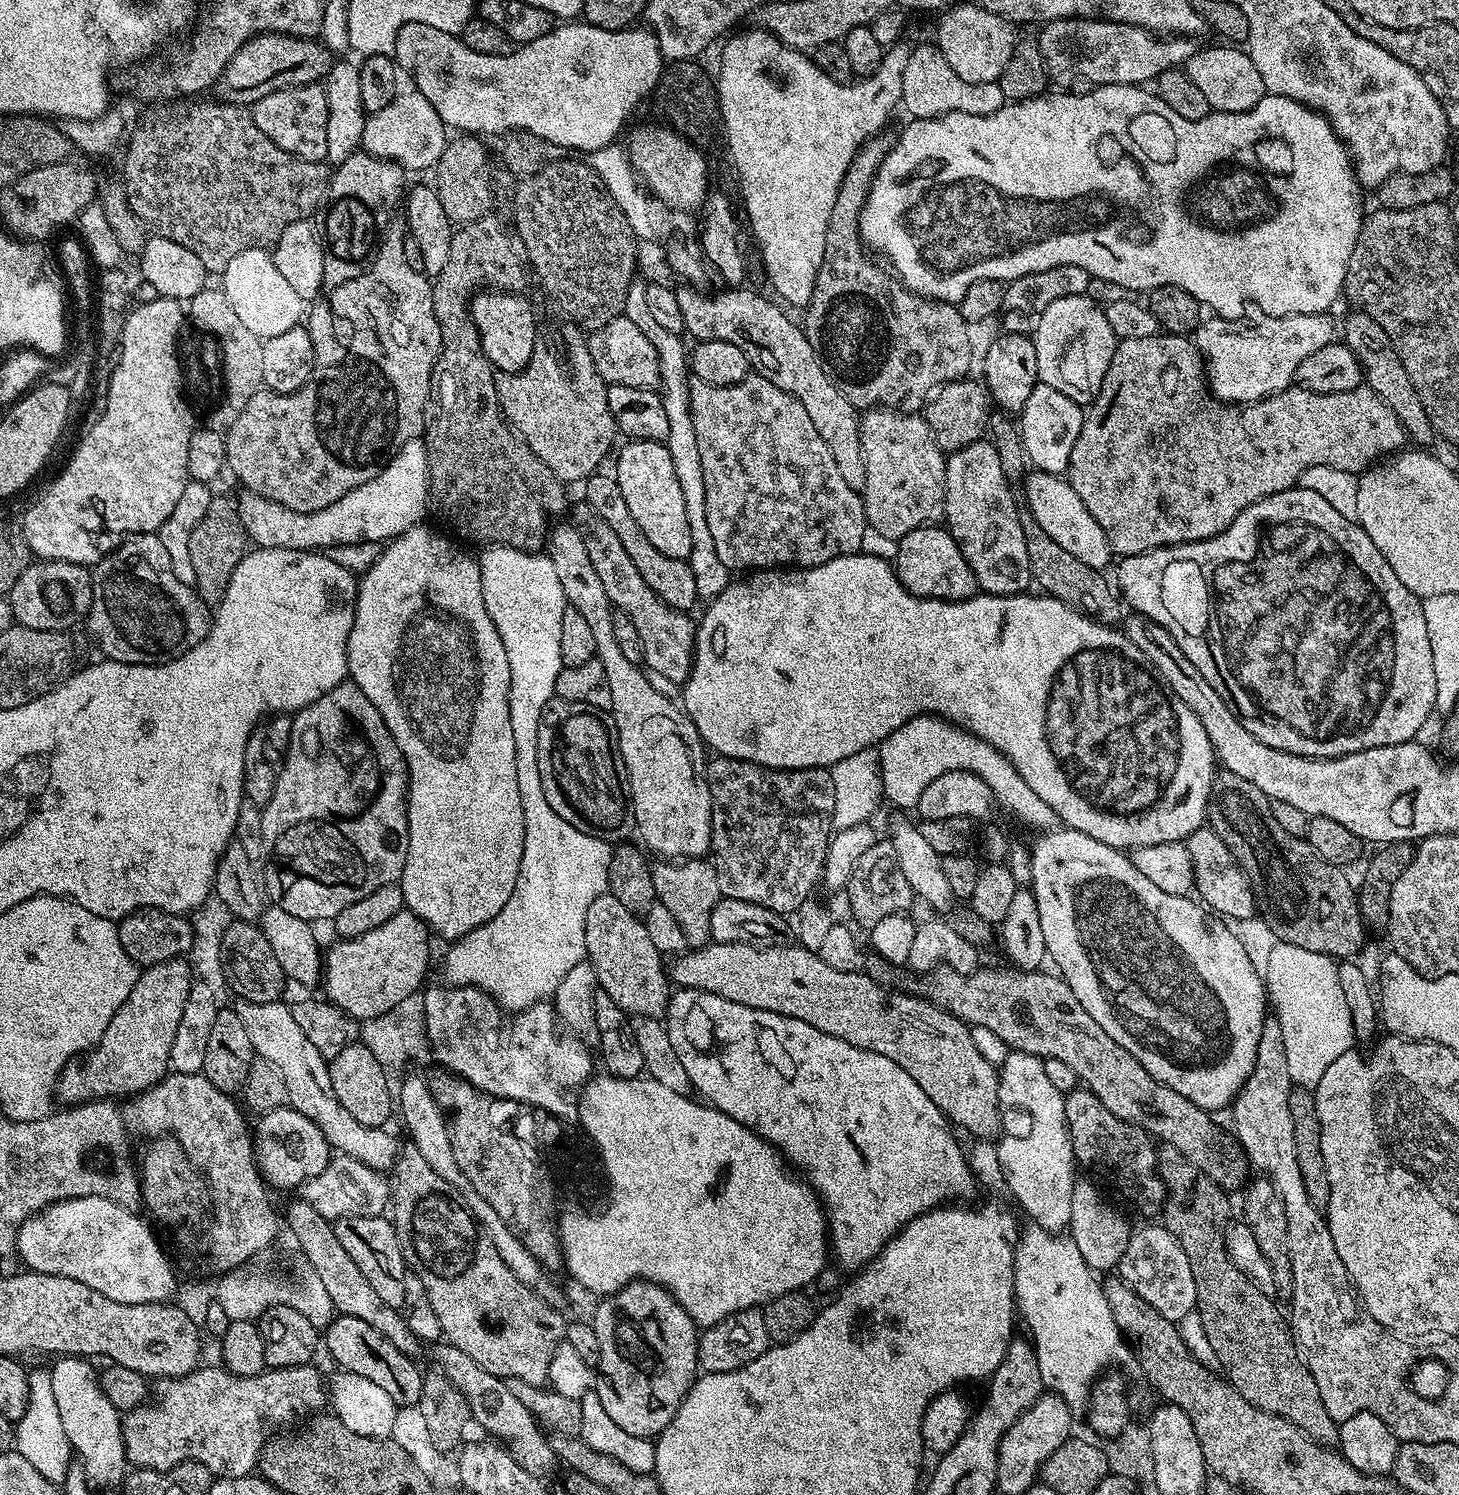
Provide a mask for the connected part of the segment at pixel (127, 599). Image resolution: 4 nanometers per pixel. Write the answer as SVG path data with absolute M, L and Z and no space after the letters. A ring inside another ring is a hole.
M132 534L117 544L120 545L109 556L107 553L92 572L92 608L88 611L86 625L107 659L123 664L165 664L167 660L177 660L208 637L213 617L209 605L193 585L181 582L174 575L170 554L166 554L159 535Z

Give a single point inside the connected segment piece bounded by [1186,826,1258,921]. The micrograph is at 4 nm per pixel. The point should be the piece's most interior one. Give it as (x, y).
(1223, 885)

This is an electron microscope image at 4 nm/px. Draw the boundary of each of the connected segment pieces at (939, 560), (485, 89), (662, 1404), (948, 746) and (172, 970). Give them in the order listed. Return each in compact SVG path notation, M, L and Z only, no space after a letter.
M929 526L910 530L898 541L898 554L894 561L896 577L910 590L910 594L931 600L965 600L977 595L976 579L968 571L958 542L954 542L947 527Z
M410 22L398 30L394 59L403 71L405 68L412 75L412 80L416 83L413 84L415 91L421 92L426 98L426 102L430 102L430 106L434 106L434 110L438 110L438 118L442 118L444 125L452 130L457 128L455 130L457 133L483 134L488 137L494 135L495 132L497 134L529 132L538 138L542 138L553 149L573 148L576 152L587 154L597 152L599 148L604 148L607 144L613 143L617 139L616 135L619 134L620 127L627 122L628 115L639 106L640 99L643 96L651 97L656 91L656 83L660 80L660 73L666 67L666 61L660 53L660 47L655 36L652 35L651 31L641 28L640 26L633 26L623 28L620 32L611 32L587 22L564 22L559 26L552 27L550 34L542 34L542 38L534 38L534 42L513 47L512 53L508 56L495 56L494 54L478 54L474 50L470 50L470 46L466 46L459 35L446 30L438 30L438 26L426 26L422 22Z
M635 1280L622 1286L611 1296L599 1301L596 1313L590 1316L594 1333L598 1336L601 1362L594 1390L602 1398L602 1406L610 1419L629 1434L655 1438L672 1421L674 1414L682 1406L686 1394L698 1378L696 1355L700 1345L698 1329L690 1314L661 1284L651 1284L649 1280Z
M921 714L906 722L894 734L890 734L878 746L880 765L882 766L882 786L884 800L896 808L915 809L918 798L922 798L922 790L934 782L934 778L942 778L942 774L950 774L954 770L972 772L992 792L995 803L1000 804L1008 812L1013 812L1024 824L1036 830L1051 830L1057 827L1056 811L1042 802L1030 786L1018 774L1018 770L994 746L990 746L982 738L964 731L959 724L954 724L942 716Z
M181 958L145 967L137 975L130 998L118 1006L114 1018L110 1018L110 1026L106 1026L106 1034L102 1034L96 1047L83 1057L84 1064L73 1062L61 1072L58 1096L65 1100L65 1105L75 1106L97 1098L128 1098L153 1088L169 1075L172 1062L170 1048L174 1046L174 1034L178 1031L178 1022L182 1022L182 1009L186 1007L186 998L194 983L192 971L193 965Z

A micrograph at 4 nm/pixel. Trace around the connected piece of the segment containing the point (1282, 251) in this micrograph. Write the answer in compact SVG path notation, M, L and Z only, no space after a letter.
M1102 84L1093 87L1090 94L1082 94L1081 96L1073 96L1071 91L1068 90L1056 90L1053 96L1045 94L1035 96L1029 100L1014 100L1005 103L1003 108L999 108L998 111L989 116L951 112L941 116L939 120L918 120L912 118L907 122L909 124L900 132L900 140L898 136L898 139L893 143L892 149L888 151L888 157L882 162L878 174L872 180L872 189L868 192L866 202L860 211L860 239L864 241L865 245L873 253L881 252L889 260L887 263L890 265L891 271L895 273L905 288L908 288L911 292L918 293L920 296L925 296L927 300L938 300L942 304L959 305L960 300L969 290L970 286L979 280L992 279L1007 282L1022 278L1022 274L1030 274L1038 270L1050 270L1054 266L1082 266L1082 270L1086 270L1089 277L1116 282L1120 286L1128 287L1135 294L1147 294L1153 288L1161 288L1162 286L1178 286L1182 290L1186 290L1186 294L1193 296L1205 309L1213 308L1216 311L1213 313L1217 317L1226 320L1241 319L1245 315L1243 312L1247 304L1257 304L1264 316L1297 316L1298 314L1327 313L1329 311L1328 307L1336 299L1341 299L1344 290L1344 279L1346 278L1346 266L1350 262L1350 254L1354 254L1354 246L1358 242L1358 234L1364 225L1366 215L1364 196L1362 194L1364 192L1362 191L1359 178L1353 169L1350 153L1332 128L1331 122L1319 112L1303 106L1298 101L1292 101L1288 97L1265 94L1254 107L1245 112L1217 112L1213 110L1208 113L1206 118L1191 120L1190 118L1182 118L1178 114L1174 114L1174 110L1170 110L1170 106L1166 106L1166 102L1162 102L1162 98L1147 87L1134 84Z

